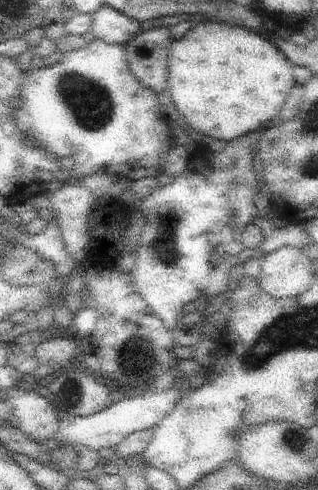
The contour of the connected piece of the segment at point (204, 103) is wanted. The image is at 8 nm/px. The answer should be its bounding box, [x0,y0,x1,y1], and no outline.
[168,21,295,142]

